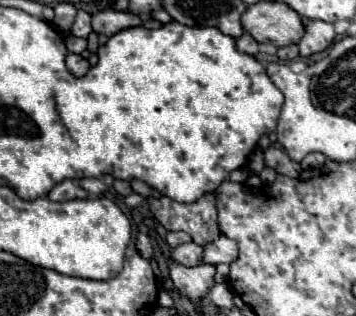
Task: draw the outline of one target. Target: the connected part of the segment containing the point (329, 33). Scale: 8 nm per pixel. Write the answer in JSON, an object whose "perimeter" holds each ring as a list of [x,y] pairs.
{"perimeter":[[[303,18],[303,28],[305,28],[305,34],[297,44],[301,56],[311,56],[315,52],[321,52],[329,48],[335,40],[335,30],[333,30],[333,24],[329,22]]]}

